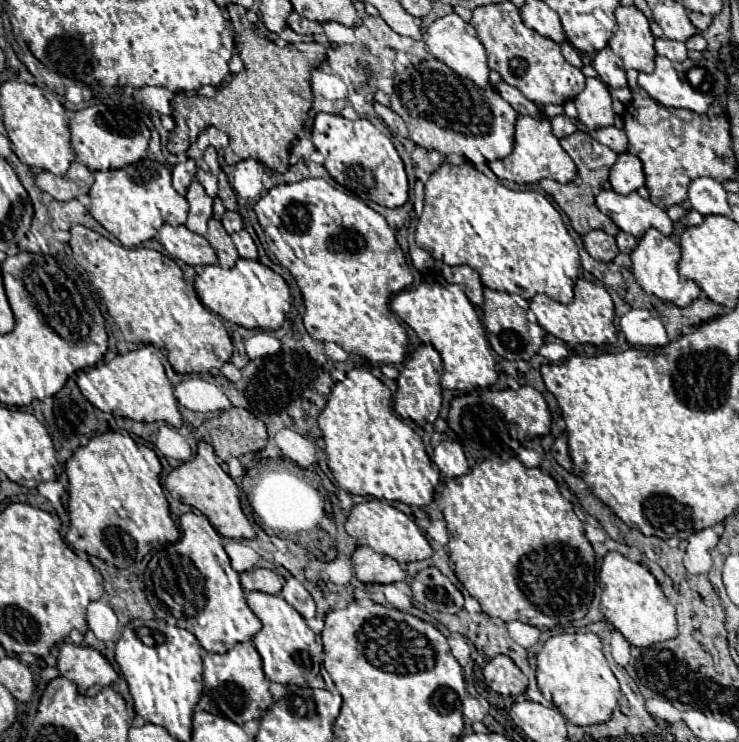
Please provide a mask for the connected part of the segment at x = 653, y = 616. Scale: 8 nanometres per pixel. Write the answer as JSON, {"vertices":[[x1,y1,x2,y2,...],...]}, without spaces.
{"vertices":[[606,553,600,567,600,585,600,609,606,621,614,629,618,629,634,647,642,649,658,641,668,641,676,635,676,611,662,593,662,587,652,577,652,573,640,563,634,563,620,553]]}

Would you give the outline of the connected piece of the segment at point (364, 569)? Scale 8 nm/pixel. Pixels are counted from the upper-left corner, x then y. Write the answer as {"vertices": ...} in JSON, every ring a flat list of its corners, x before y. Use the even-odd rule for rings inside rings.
{"vertices":[[358,547,352,555,356,577,366,583,396,583,406,579,400,563,388,555,380,555,370,547]]}

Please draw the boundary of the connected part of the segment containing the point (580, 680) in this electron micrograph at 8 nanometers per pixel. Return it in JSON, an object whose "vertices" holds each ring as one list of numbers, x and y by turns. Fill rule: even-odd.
{"vertices":[[562,633,550,637,538,653,536,677,540,687,548,687,558,711,572,725,606,723,618,705,620,685,602,653,600,637,594,633]]}

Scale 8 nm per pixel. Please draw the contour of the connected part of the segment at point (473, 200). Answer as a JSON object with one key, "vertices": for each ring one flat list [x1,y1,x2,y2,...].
{"vertices":[[442,163,424,185,424,211,416,227,416,245,428,249,434,259,446,265,470,265,478,271,482,283,494,291,516,293,524,299,532,299,536,293,544,293,554,301,570,303,572,289,580,275,580,255,574,239,562,221,556,207,535,191,512,191,498,181,488,179,474,165,450,165]]}

